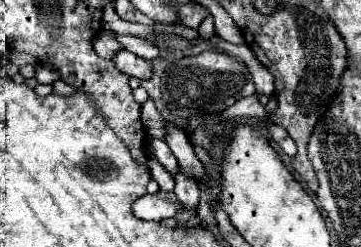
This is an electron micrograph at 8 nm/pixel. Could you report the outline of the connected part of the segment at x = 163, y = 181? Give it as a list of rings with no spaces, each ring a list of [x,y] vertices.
[[[149,147],[149,151],[147,151],[147,159],[151,159],[151,177],[159,183],[161,191],[171,193],[173,187],[175,187],[175,179],[155,161],[155,157],[153,157],[153,153],[151,153],[151,147]]]

